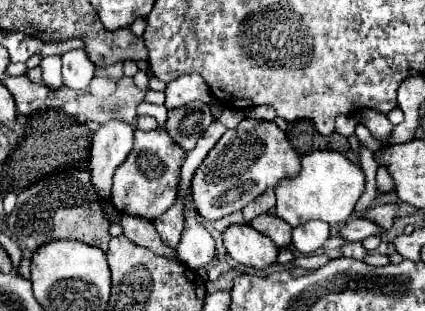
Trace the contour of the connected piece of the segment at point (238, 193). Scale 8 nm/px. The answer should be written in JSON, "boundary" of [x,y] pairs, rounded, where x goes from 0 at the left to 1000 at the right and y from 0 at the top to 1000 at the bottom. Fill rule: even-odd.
{"boundary":[[[574,383],[555,415],[536,415],[494,479],[471,543],[452,563],[452,621],[466,685],[485,711],[508,711],[579,653],[598,646],[631,601],[649,601],[659,576],[692,569],[706,550],[706,505],[682,473],[678,441],[645,395]]]}

